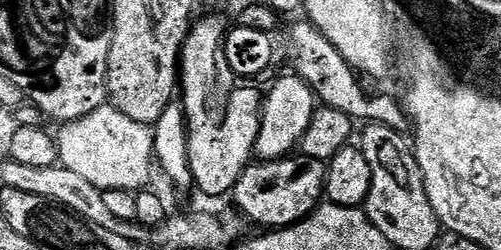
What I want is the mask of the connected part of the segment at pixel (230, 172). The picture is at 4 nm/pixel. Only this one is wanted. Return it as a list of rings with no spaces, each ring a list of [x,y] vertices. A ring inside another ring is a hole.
[[[206,19],[203,23],[195,22],[186,36],[179,59],[180,99],[186,113],[188,133],[188,157],[194,177],[194,187],[206,195],[229,196],[238,179],[251,166],[256,155],[258,136],[262,130],[261,98],[244,97],[236,91],[227,98],[226,116],[222,123],[214,116],[211,109],[202,108],[202,99],[210,89],[214,75],[214,53],[217,47],[223,47],[223,40],[228,25],[220,19]]]

